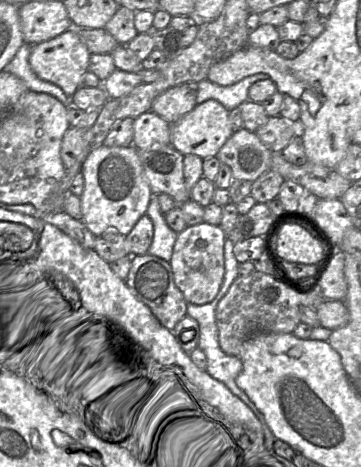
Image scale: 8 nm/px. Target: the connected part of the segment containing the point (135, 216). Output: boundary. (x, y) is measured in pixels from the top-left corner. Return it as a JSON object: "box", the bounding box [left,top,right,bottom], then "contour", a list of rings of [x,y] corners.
{"box":[80,145,152,236],"contour":[[[101,145],[85,158],[81,174],[84,178],[80,196],[82,222],[95,236],[117,233],[126,236],[145,215],[152,192],[141,171],[138,150],[133,146]]]}

